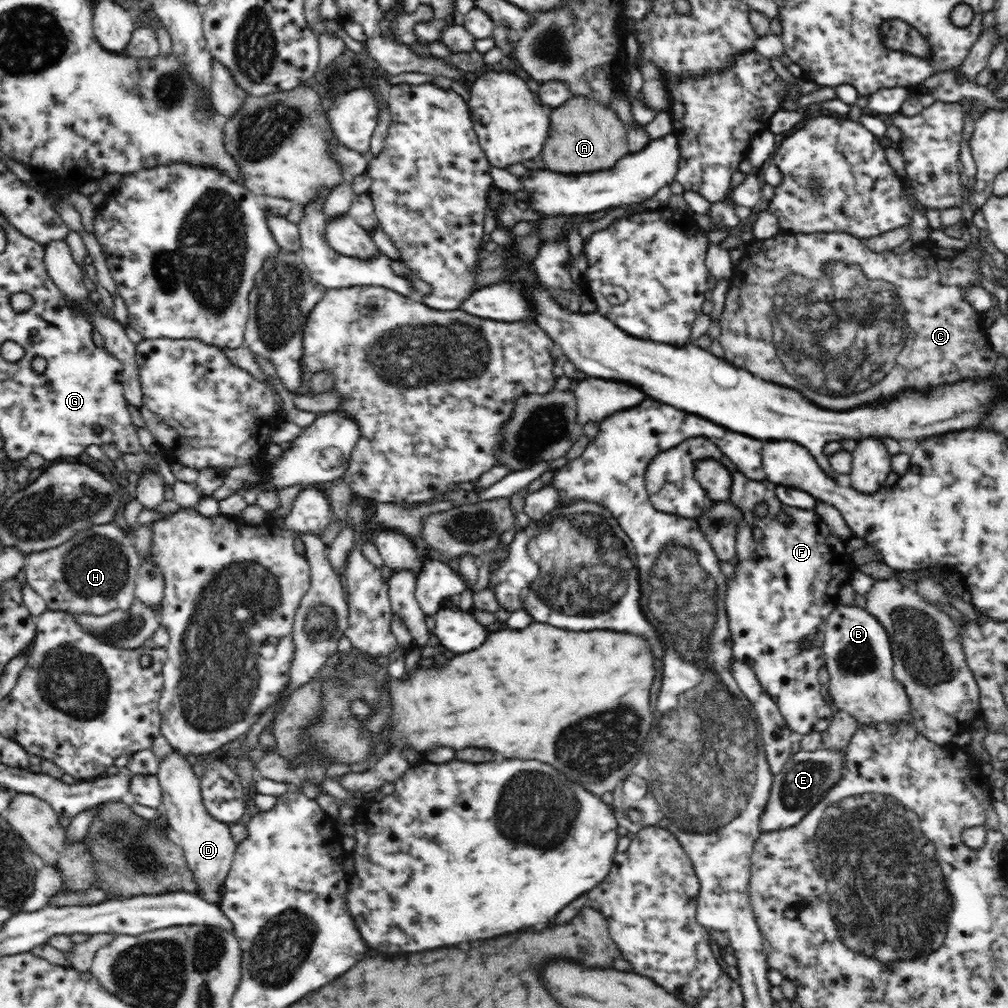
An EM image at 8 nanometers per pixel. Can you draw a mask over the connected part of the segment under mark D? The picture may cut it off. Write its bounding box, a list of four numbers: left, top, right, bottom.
[157,752,237,906]

